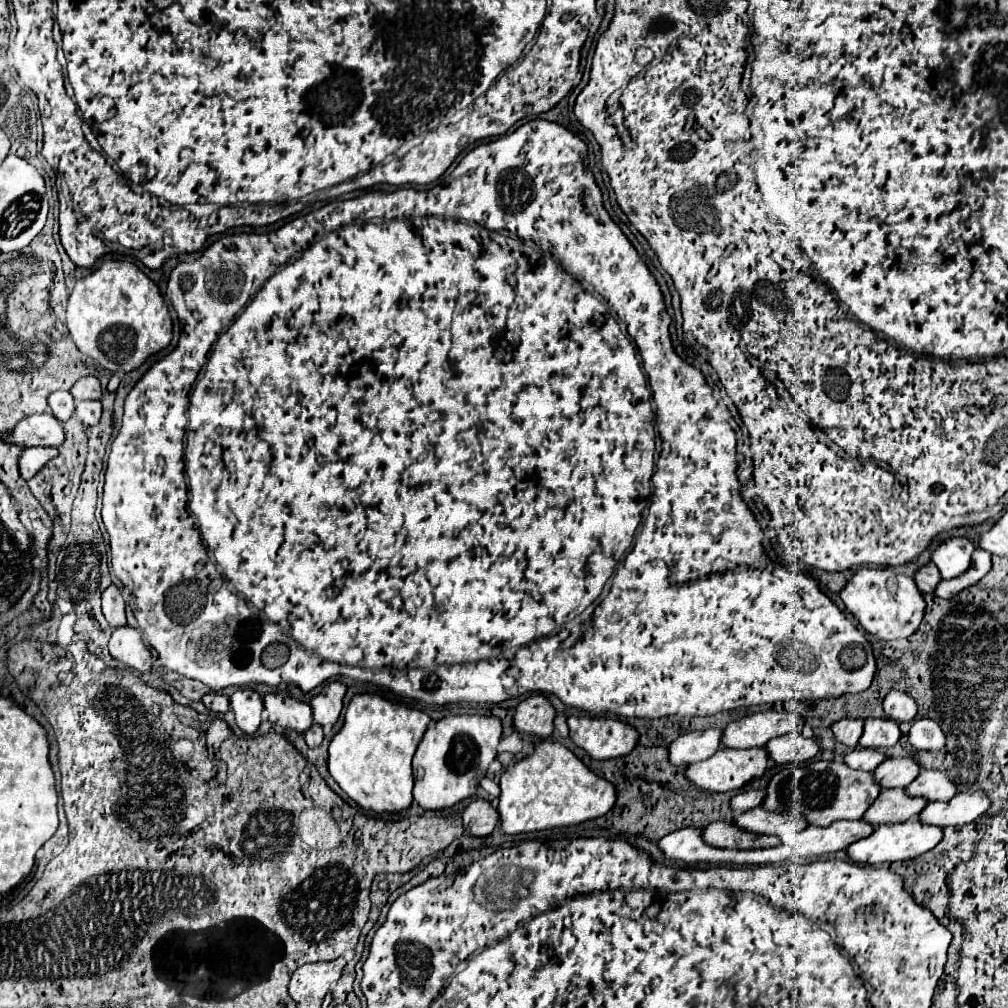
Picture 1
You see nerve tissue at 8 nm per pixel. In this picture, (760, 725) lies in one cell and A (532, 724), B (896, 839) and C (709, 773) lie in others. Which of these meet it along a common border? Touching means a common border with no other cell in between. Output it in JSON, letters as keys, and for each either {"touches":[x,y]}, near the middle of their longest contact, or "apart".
{"A":"apart","B":"apart","C":{"touches":[741,748]}}

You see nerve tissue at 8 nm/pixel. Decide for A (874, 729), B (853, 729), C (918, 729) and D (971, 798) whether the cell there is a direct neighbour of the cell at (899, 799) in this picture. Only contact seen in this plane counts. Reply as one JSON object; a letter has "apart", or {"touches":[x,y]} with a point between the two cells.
{"A":"apart","B":"apart","C":"apart","D":{"touches":[922,809]}}

